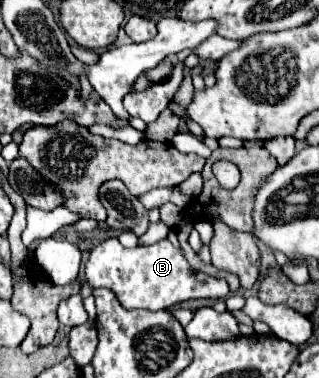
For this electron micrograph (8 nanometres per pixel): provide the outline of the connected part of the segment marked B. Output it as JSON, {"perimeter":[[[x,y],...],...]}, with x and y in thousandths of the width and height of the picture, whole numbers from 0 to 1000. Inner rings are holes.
{"perimeter":[[[339,630],[307,646],[270,693],[270,751],[301,762],[351,767],[389,815],[464,815],[464,820],[527,820],[545,804],[608,794],[608,788],[683,788],[715,783],[708,741],[621,725],[583,693],[571,661],[545,656],[533,635],[502,635],[476,651],[389,656],[364,630]]]}

